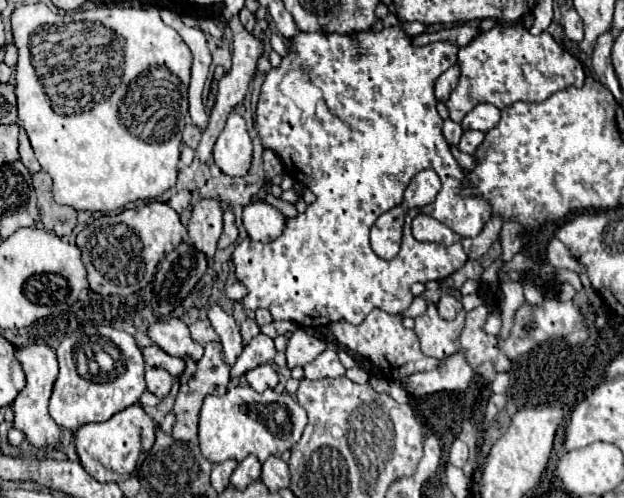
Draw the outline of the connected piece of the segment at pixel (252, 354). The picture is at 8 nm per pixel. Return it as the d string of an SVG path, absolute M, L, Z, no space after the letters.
M258 333L242 351L242 355L236 359L234 367L230 369L230 375L232 377L240 377L244 373L248 373L250 369L262 365L262 363L272 363L276 355L276 349L274 349L274 341L268 337L268 335L262 335Z

